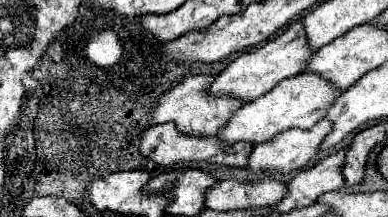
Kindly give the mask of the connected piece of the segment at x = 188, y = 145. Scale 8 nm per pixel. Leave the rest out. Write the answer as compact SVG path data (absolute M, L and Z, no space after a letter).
M158 124L158 126L150 126L144 132L142 144L140 144L140 152L142 156L154 160L160 166L172 166L172 164L180 164L180 162L200 162L200 160L208 160L208 162L216 162L216 164L226 164L226 166L246 166L248 164L248 156L252 152L252 142L238 142L238 144L226 144L224 140L220 140L218 136L188 136L182 134L176 124Z

